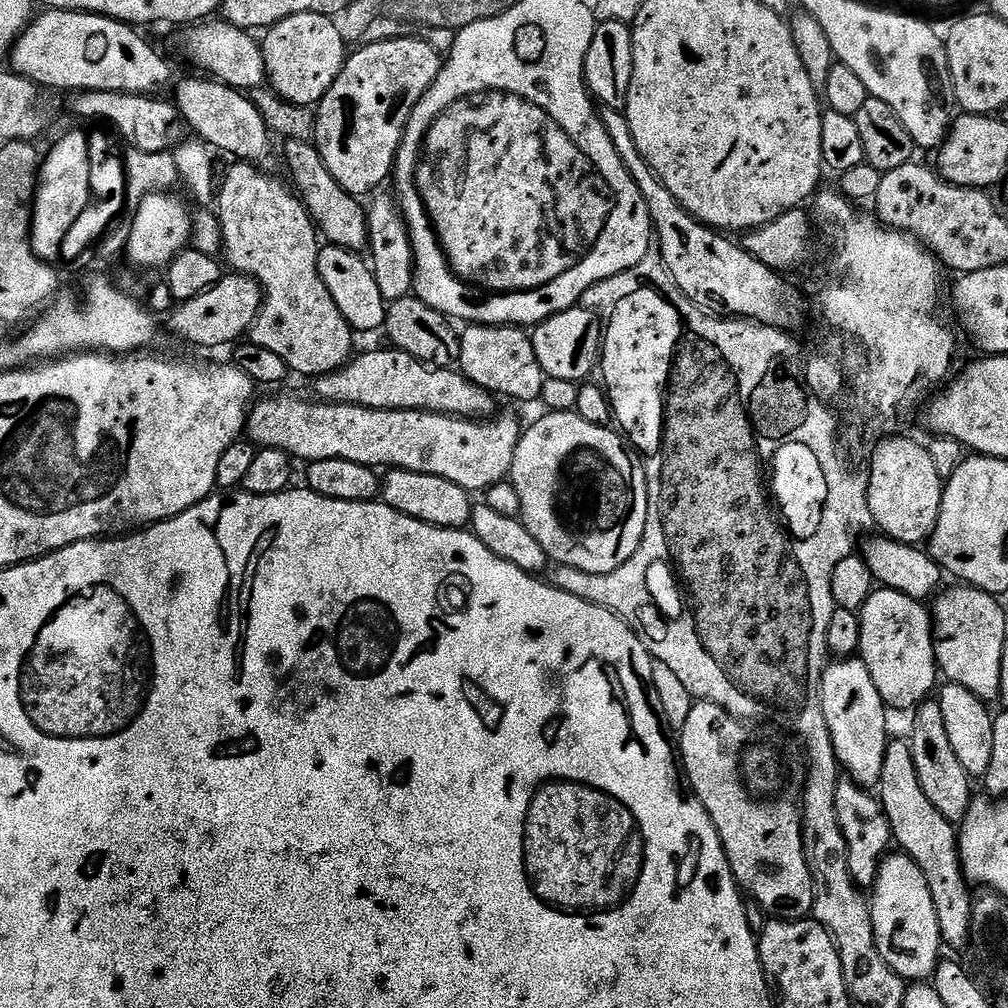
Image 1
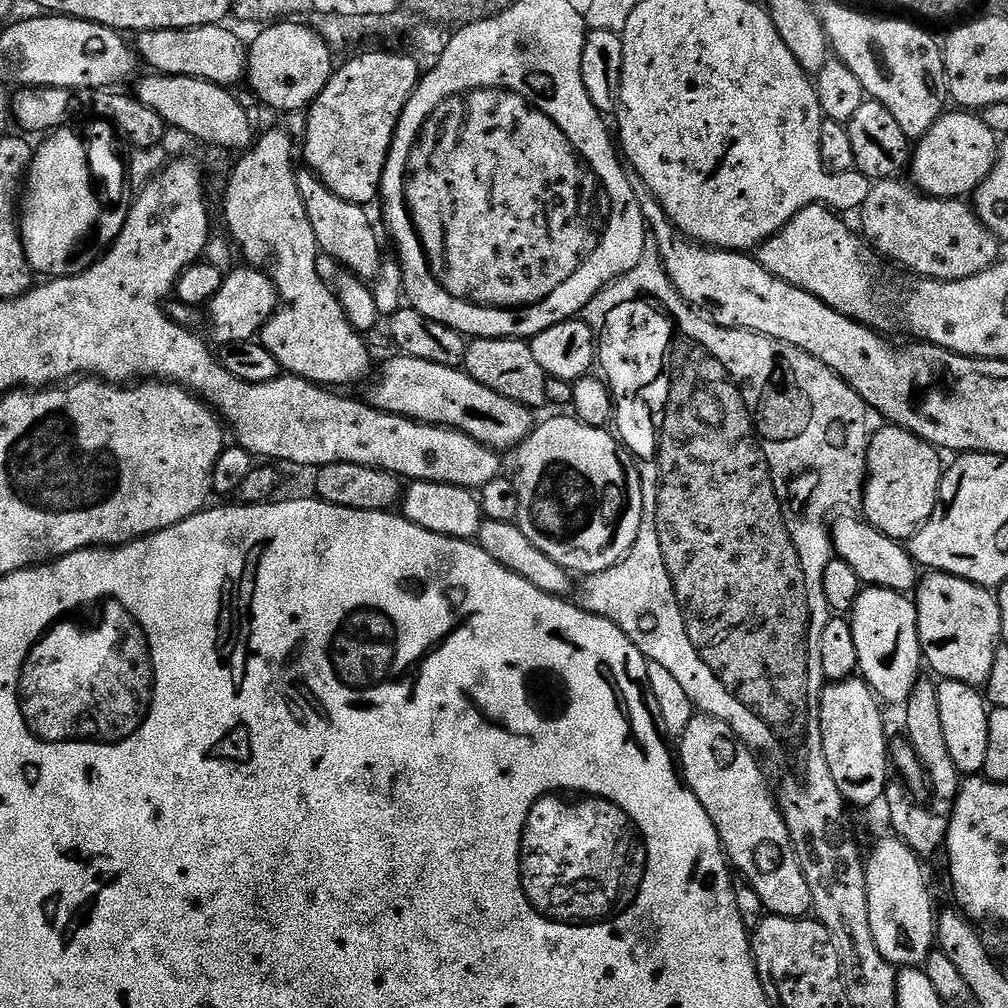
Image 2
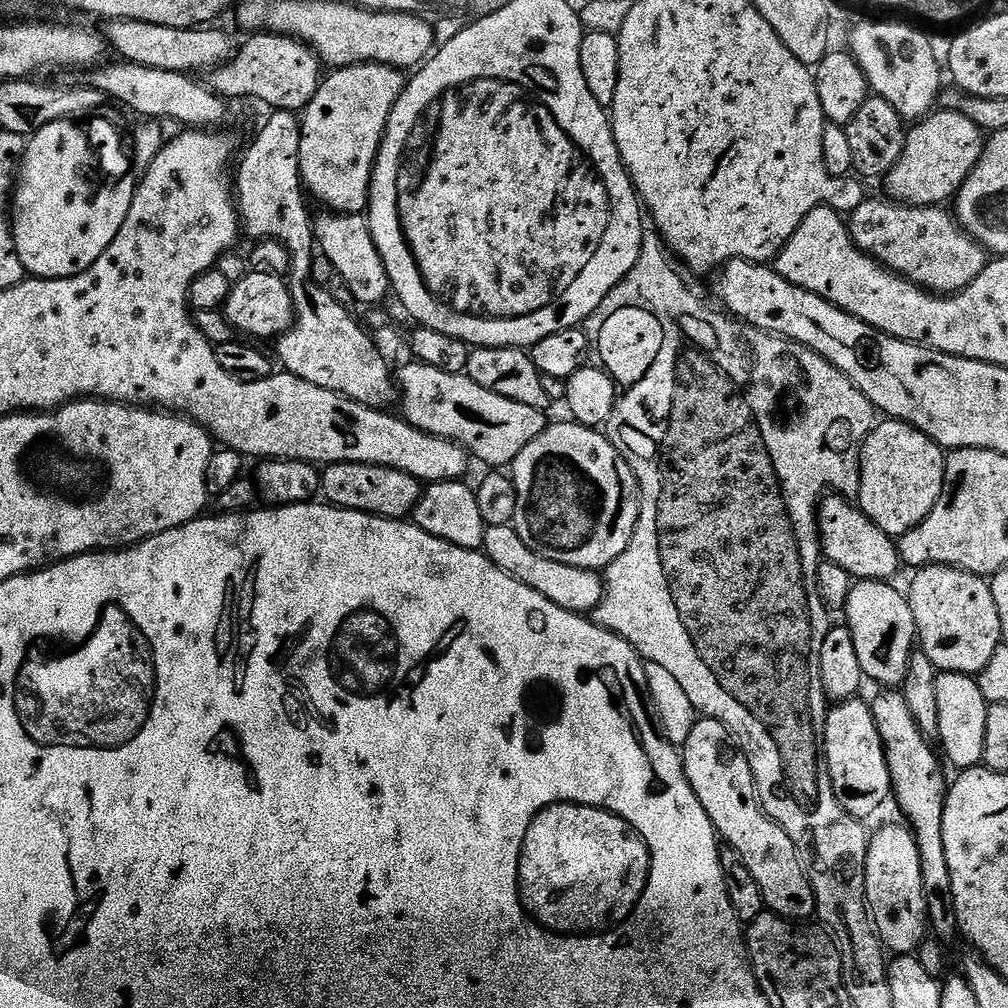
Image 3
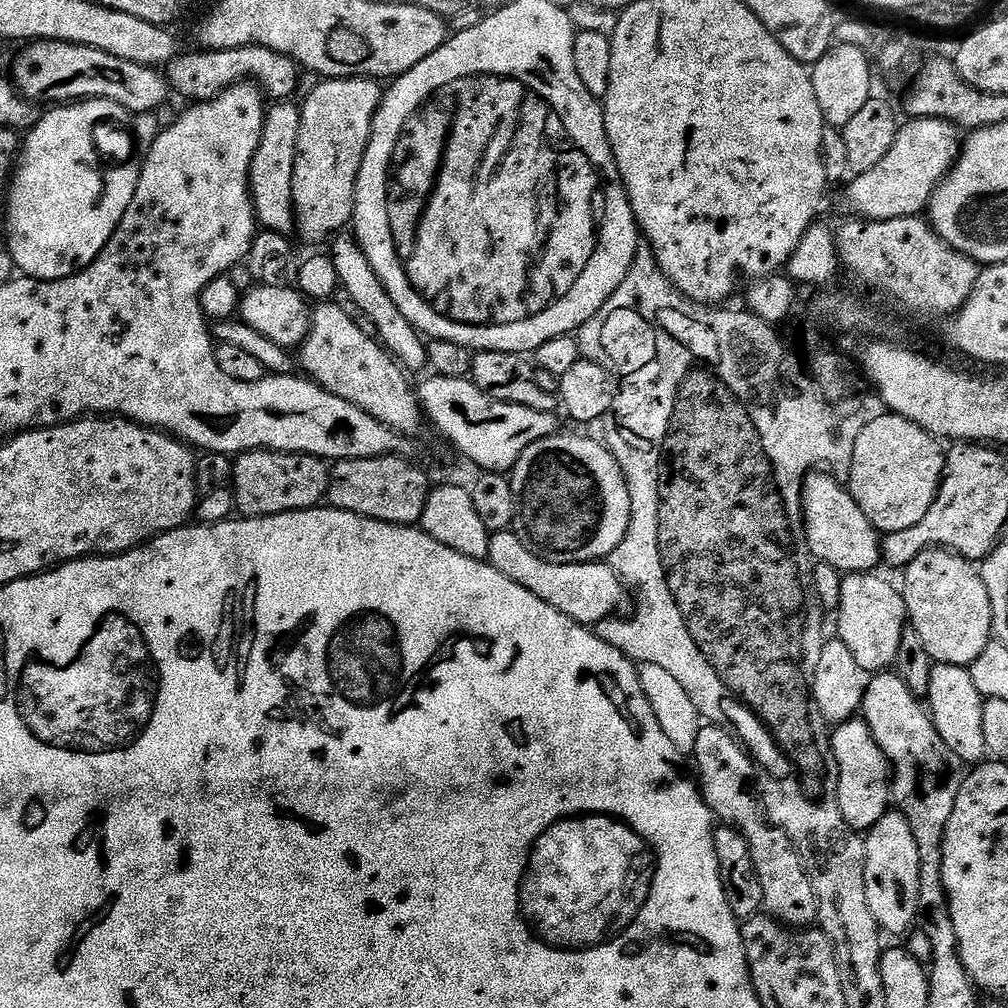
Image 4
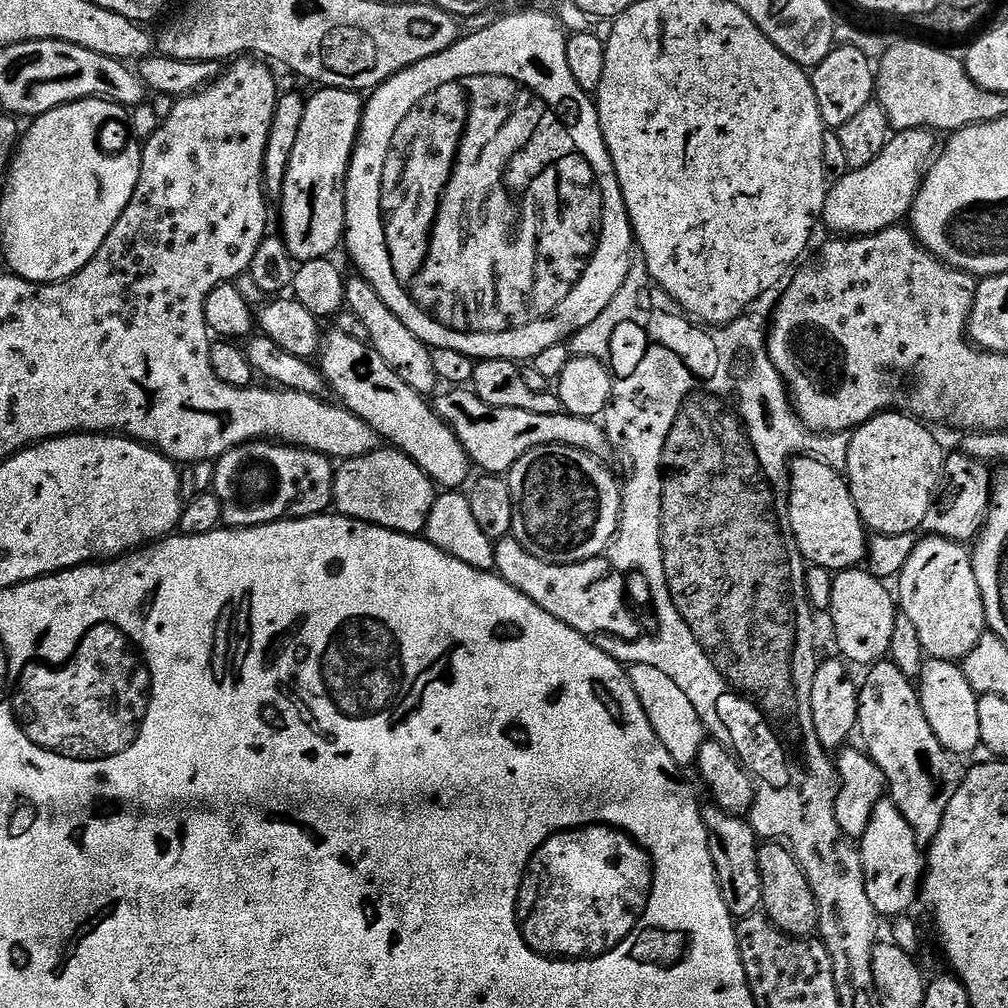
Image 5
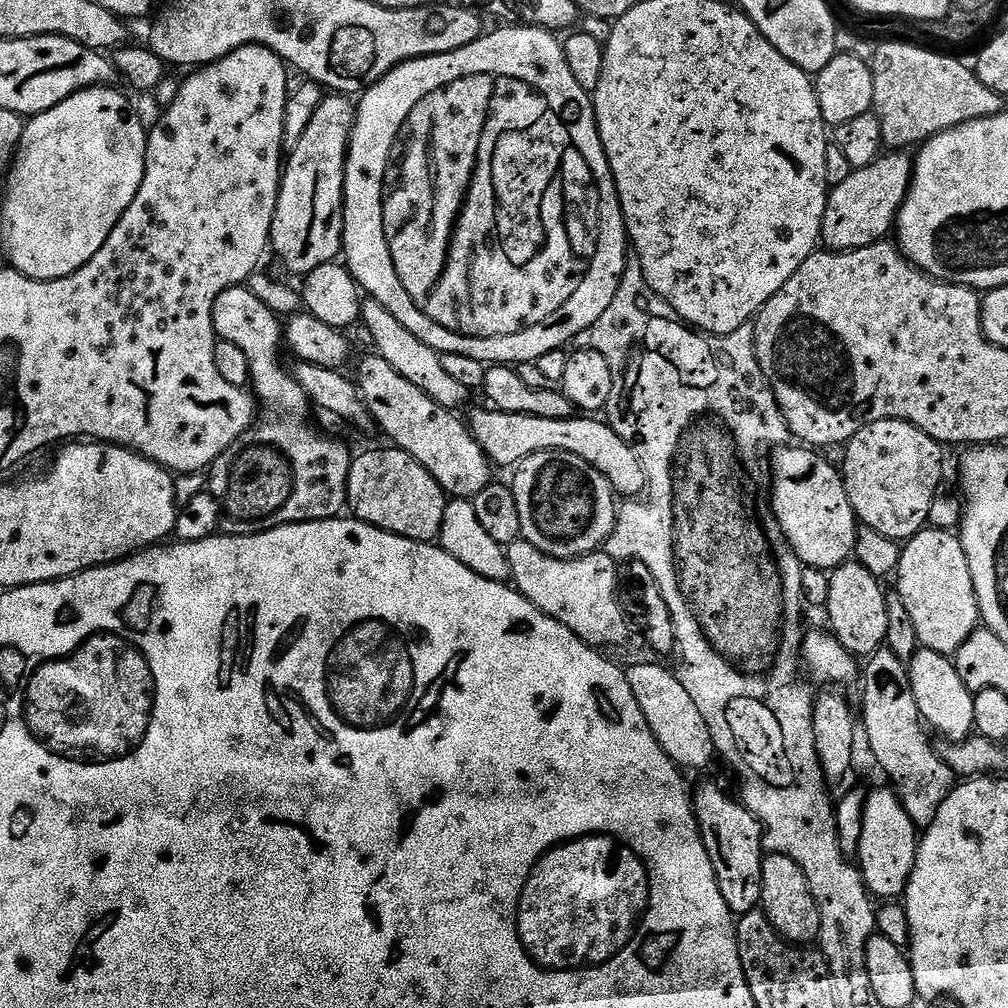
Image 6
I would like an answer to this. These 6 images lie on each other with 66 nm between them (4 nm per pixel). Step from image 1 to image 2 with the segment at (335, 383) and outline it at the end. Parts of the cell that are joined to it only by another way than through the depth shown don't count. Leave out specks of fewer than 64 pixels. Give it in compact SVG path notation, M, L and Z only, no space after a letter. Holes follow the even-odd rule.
M396 354L378 372L379 368L375 373L376 381L368 388L366 402L379 412L405 416L439 428L453 428L493 450L519 449L533 430L533 409L502 398L502 394L494 394L494 390L486 390L482 382L474 382L474 378L460 368L438 366L438 362Z

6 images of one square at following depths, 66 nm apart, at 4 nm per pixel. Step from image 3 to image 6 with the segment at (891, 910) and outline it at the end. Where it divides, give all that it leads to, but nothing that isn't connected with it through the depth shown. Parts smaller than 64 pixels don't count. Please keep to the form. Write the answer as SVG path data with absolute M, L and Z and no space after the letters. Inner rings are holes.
M891 787L876 788L867 793L864 802L864 821L862 822L862 842L858 853L858 867L864 877L864 885L873 897L903 897L910 874L916 861L918 826L906 814L899 796Z

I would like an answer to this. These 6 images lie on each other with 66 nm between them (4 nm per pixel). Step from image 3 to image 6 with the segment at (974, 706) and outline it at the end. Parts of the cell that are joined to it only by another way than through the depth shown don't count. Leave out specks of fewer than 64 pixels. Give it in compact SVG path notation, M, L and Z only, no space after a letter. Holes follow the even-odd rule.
M919 647L912 659L907 661L907 665L910 686L914 690L914 702L918 702L920 717L925 725L933 733L941 732L948 742L959 742L973 735L976 726L974 693L968 689L966 682L962 682L962 678L958 678L955 663L934 650Z

